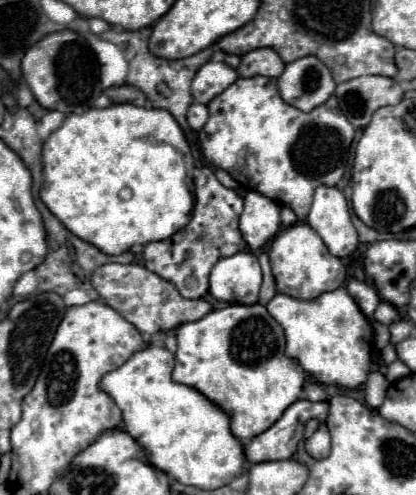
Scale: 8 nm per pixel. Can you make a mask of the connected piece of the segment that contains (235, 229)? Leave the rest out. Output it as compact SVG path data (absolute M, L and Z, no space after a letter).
M211 167L195 169L195 211L191 221L177 231L173 237L157 243L147 243L143 251L145 267L153 273L157 273L161 279L171 281L177 291L183 297L199 299L209 291L209 273L211 267L223 257L223 255L235 255L243 249L247 249L241 233L239 233L239 215L243 211L243 197L223 187L215 171Z

